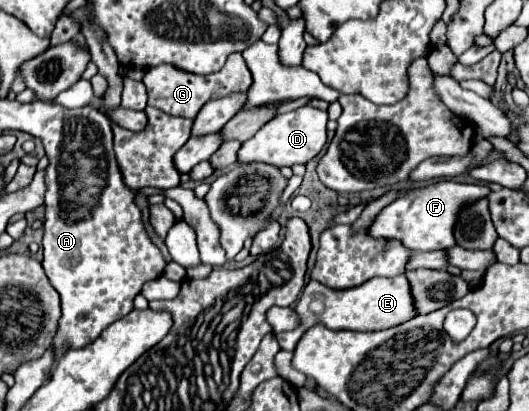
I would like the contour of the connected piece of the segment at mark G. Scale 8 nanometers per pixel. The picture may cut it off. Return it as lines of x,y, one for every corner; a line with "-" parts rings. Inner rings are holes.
231,53
227,57
227,63
223,65
223,69
213,73
213,75
181,73
179,69
173,69
171,65
159,65
159,67
147,69
143,75
143,85
147,87
147,95
149,95
147,103
151,107
157,107
169,115
189,117
189,119
193,119
199,113
199,109
211,99
225,97
229,93
247,93
249,81
251,81
249,69
247,69
241,53

